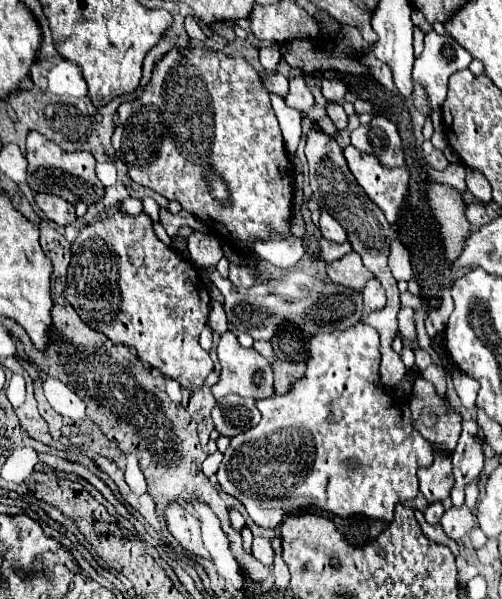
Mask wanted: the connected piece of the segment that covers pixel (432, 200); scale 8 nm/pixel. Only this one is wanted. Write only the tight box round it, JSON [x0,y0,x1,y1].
[427,184,469,266]

